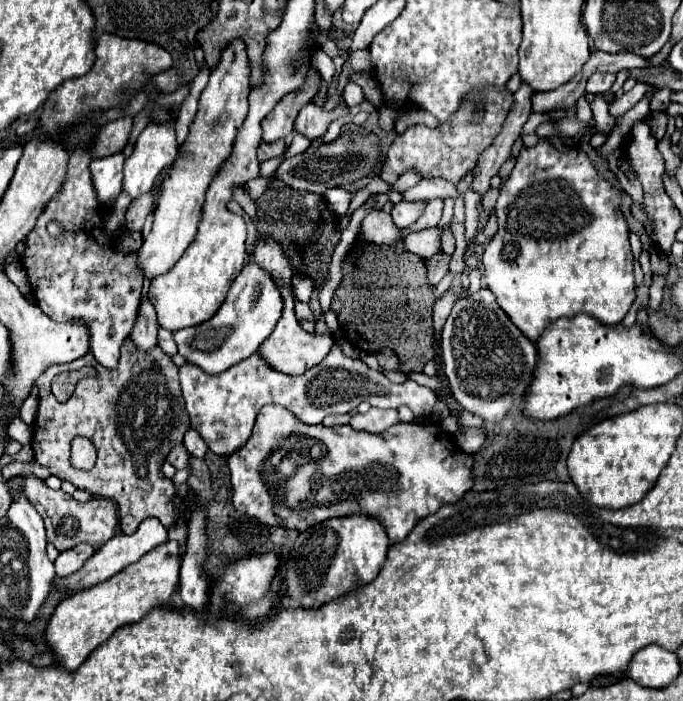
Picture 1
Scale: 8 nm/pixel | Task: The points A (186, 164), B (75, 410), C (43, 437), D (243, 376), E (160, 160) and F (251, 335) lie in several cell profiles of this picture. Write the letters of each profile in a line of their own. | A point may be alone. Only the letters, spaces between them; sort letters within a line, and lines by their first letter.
A
B C
D
E
F

